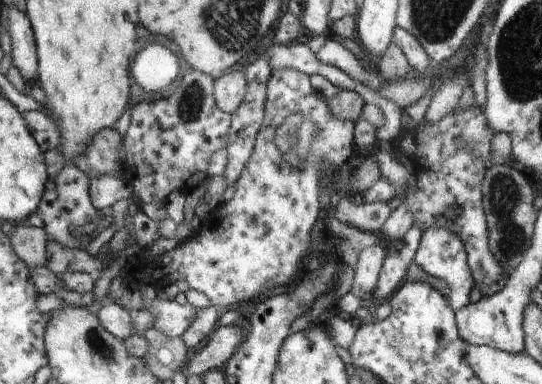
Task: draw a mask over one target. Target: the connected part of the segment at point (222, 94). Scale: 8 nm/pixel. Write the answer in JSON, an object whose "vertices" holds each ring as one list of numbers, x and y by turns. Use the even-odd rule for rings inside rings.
{"vertices":[[232,71,215,80,214,99,218,108,234,115,246,97,248,83,244,71]]}

